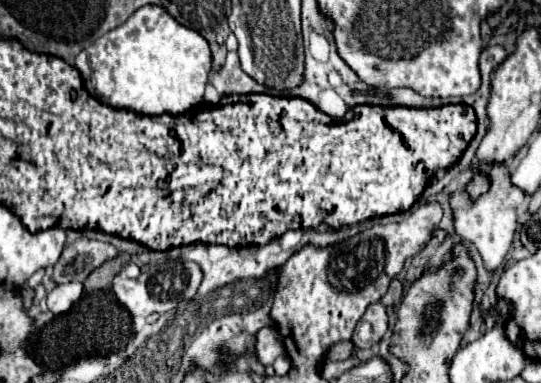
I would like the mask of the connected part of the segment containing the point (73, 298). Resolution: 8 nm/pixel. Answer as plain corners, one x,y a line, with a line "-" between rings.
68,282
68,284
56,286
48,294
46,304
52,314
62,314
62,312
68,312
72,304
80,300
80,296
82,296
82,282

